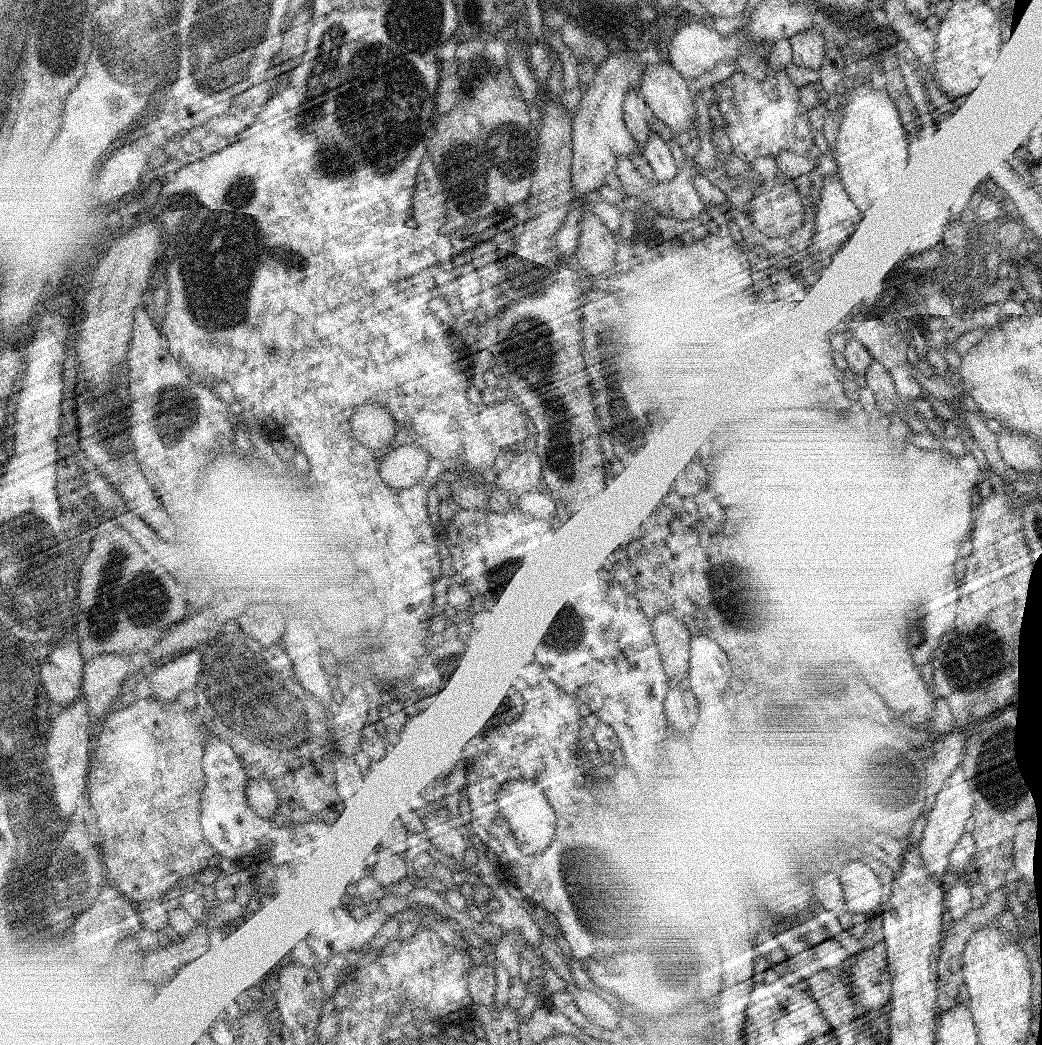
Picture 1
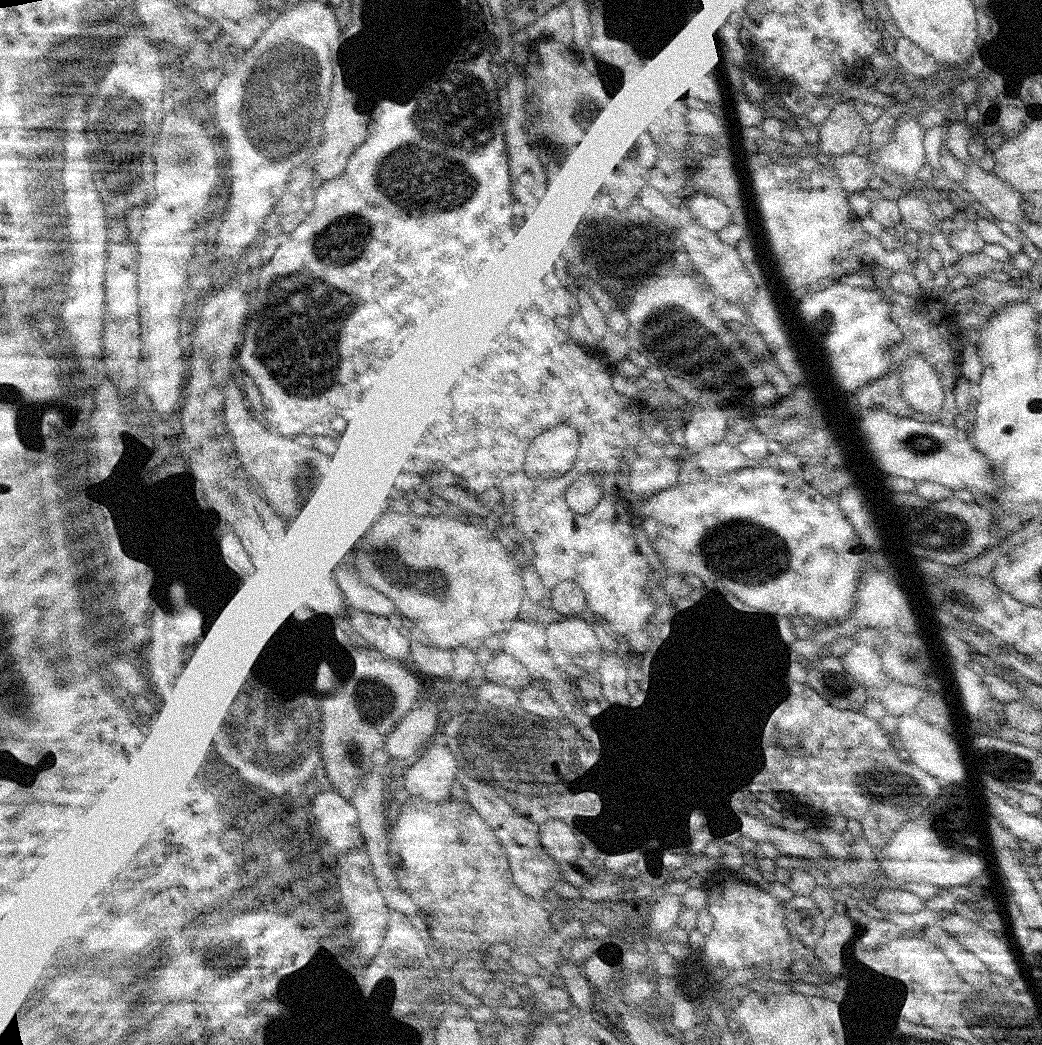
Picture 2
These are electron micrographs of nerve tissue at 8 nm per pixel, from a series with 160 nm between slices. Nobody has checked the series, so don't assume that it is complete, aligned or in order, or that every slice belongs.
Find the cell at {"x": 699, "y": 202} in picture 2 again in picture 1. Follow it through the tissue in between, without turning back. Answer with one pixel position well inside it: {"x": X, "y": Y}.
{"x": 600, "y": 138}

